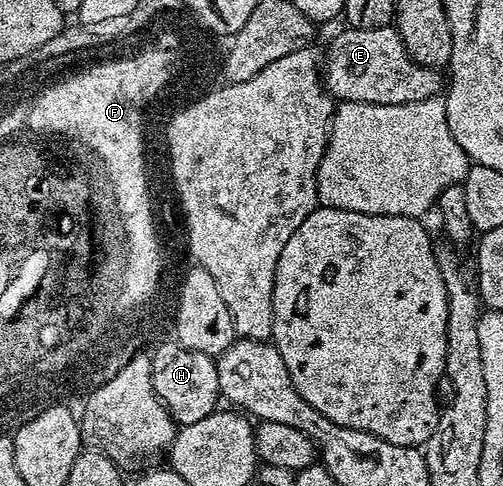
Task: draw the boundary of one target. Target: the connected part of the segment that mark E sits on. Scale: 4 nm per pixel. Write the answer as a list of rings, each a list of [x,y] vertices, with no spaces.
[[[346,27],[344,31],[330,42],[329,57],[323,60],[323,83],[334,101],[399,106],[434,99],[442,91],[442,73],[417,62],[395,27]]]

